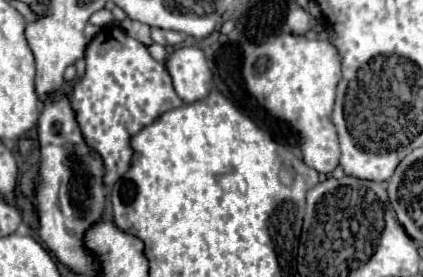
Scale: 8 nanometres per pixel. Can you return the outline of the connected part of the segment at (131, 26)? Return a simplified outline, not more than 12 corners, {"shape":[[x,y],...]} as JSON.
{"shape":[[127,18],[121,22],[129,36],[151,46],[151,28]]}

